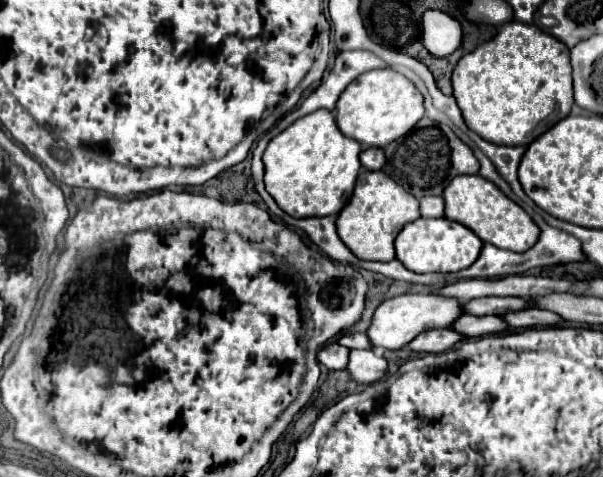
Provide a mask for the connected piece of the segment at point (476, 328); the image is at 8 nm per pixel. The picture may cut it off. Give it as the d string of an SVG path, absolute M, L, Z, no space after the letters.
M463 314L457 324L453 324L453 330L473 338L473 336L489 336L495 332L505 332L509 324L501 316L473 316L473 314Z

